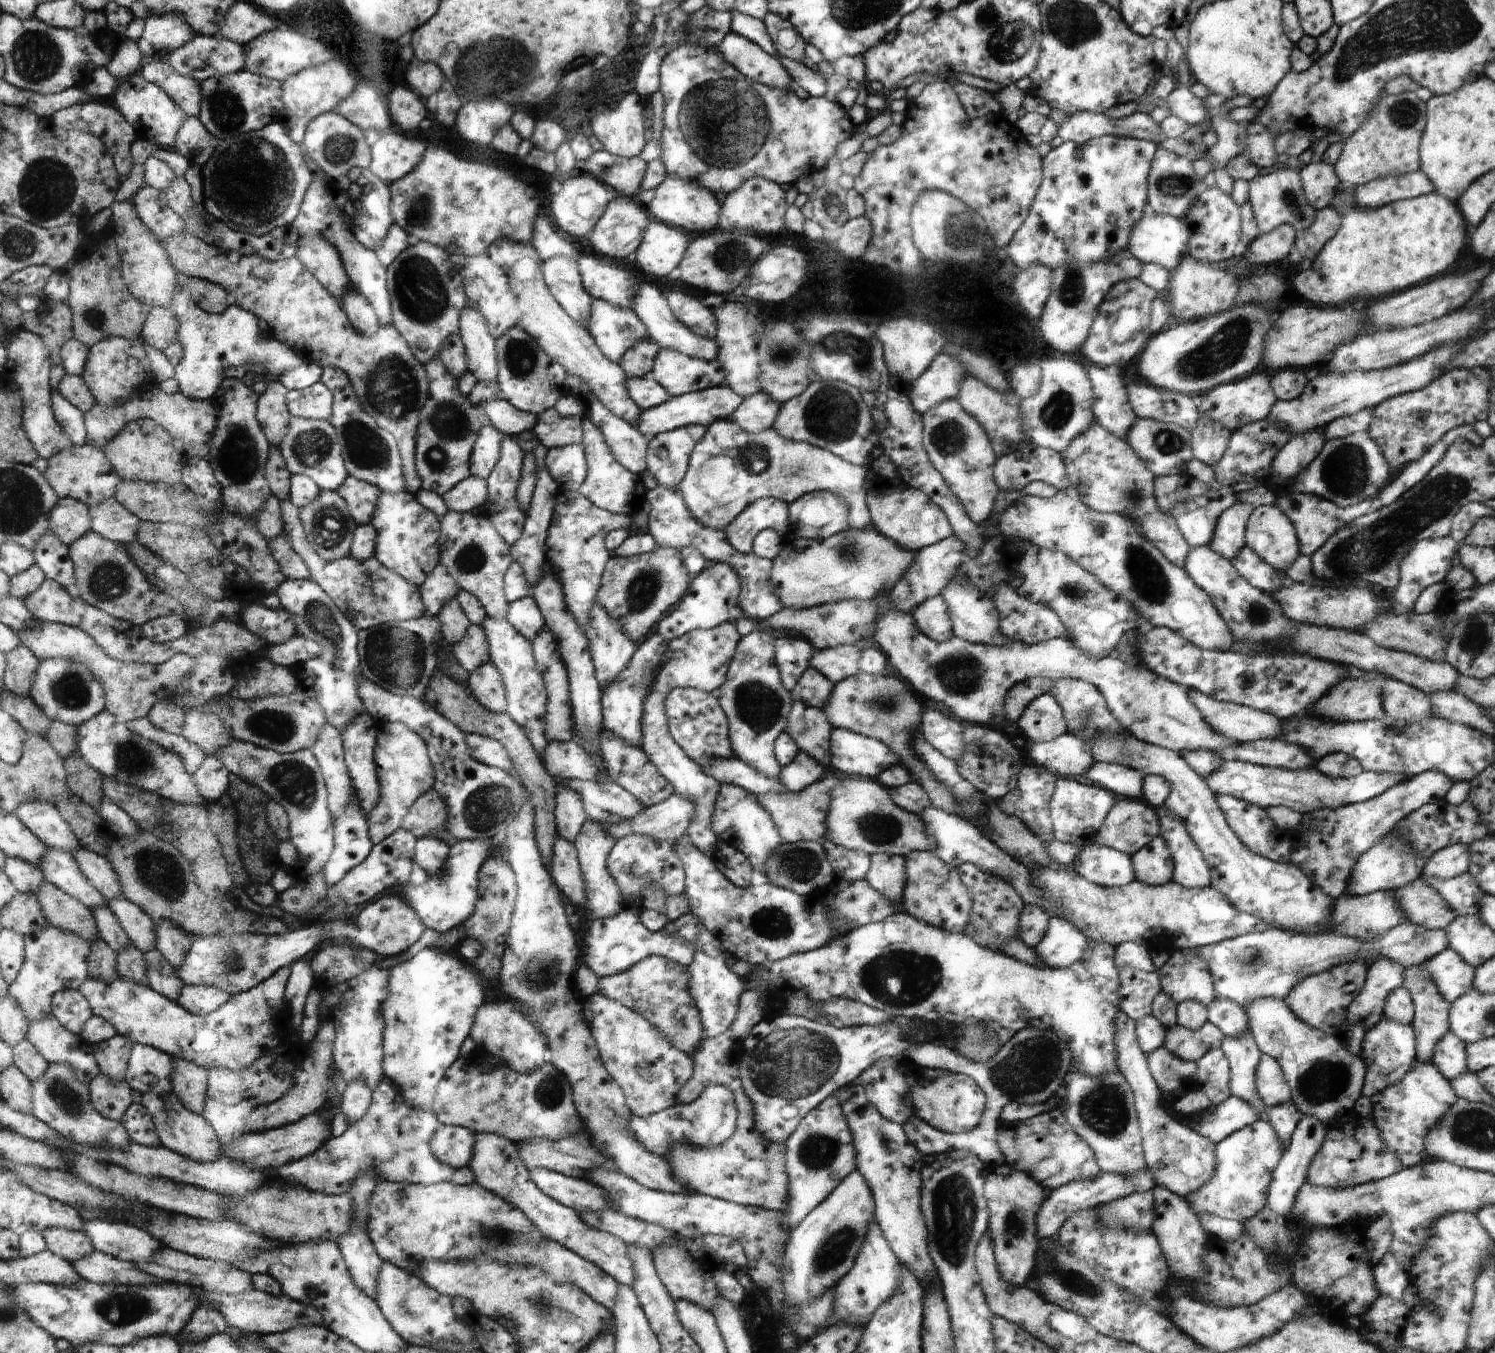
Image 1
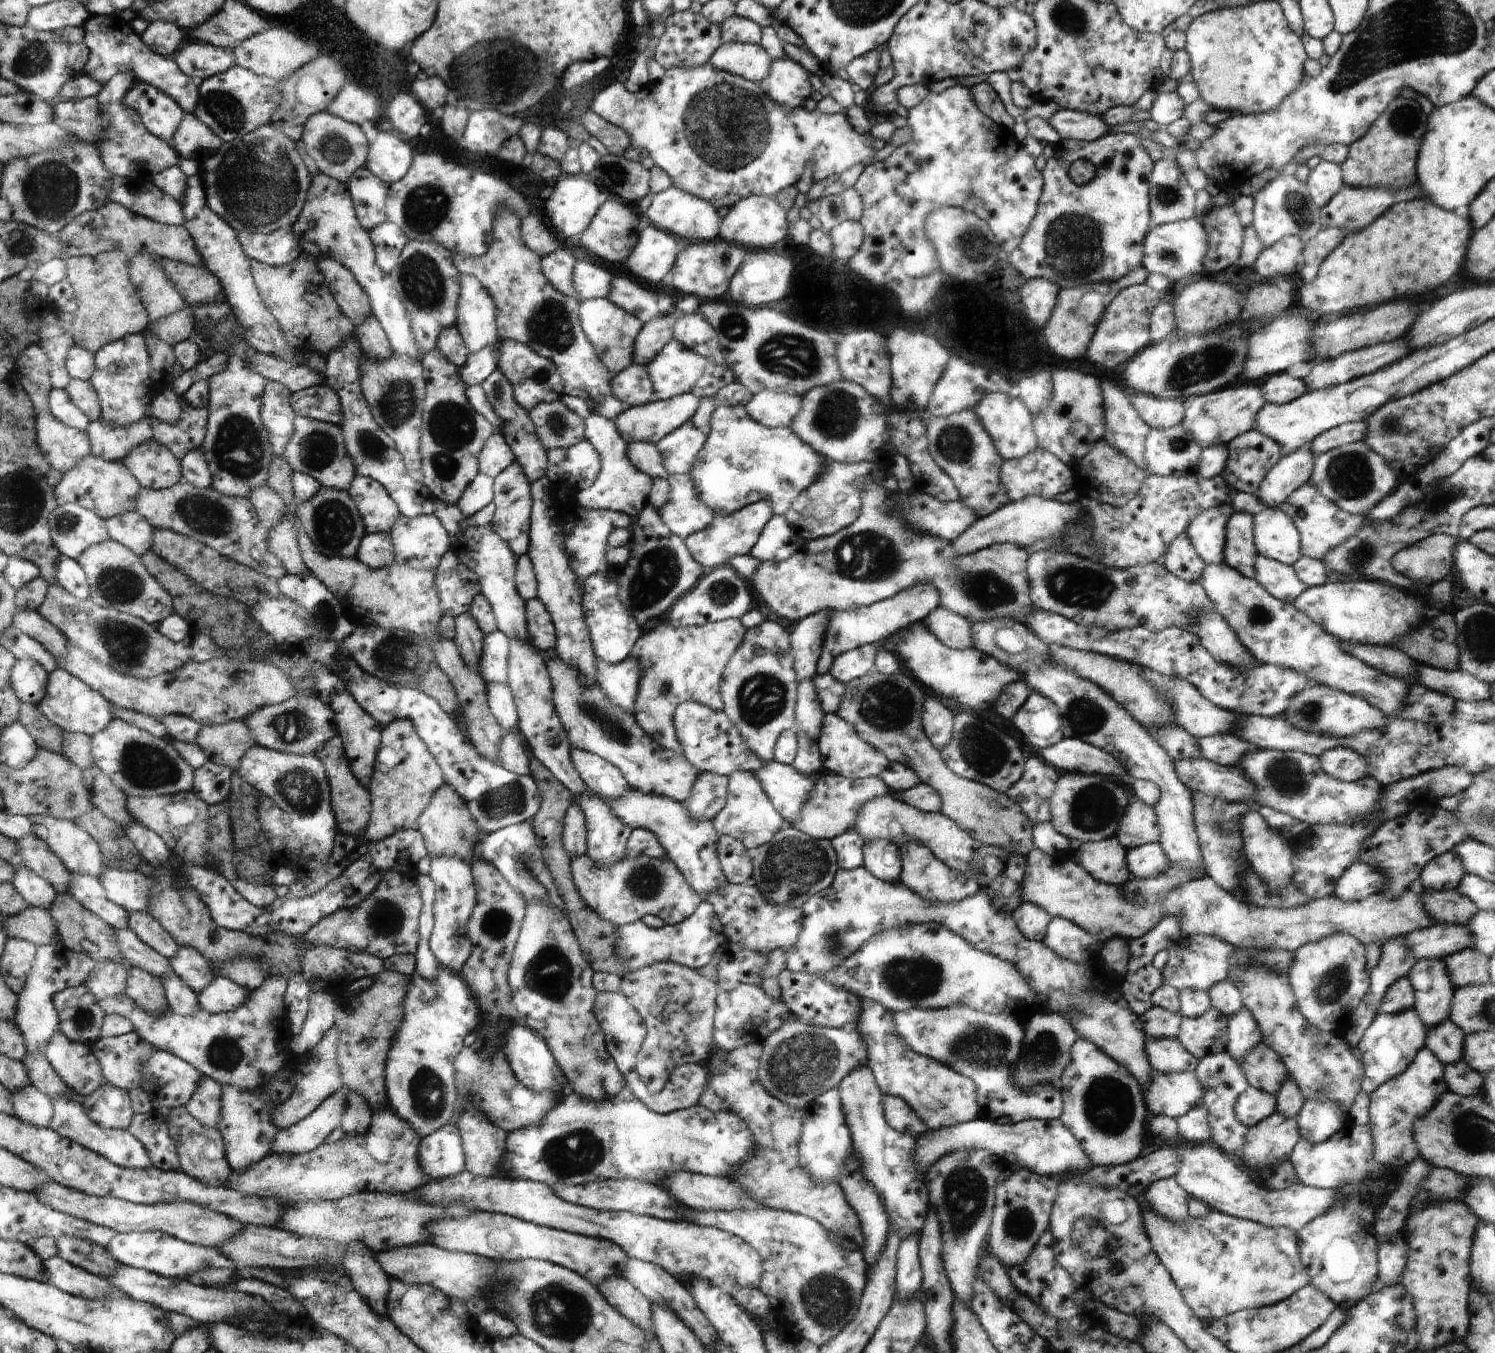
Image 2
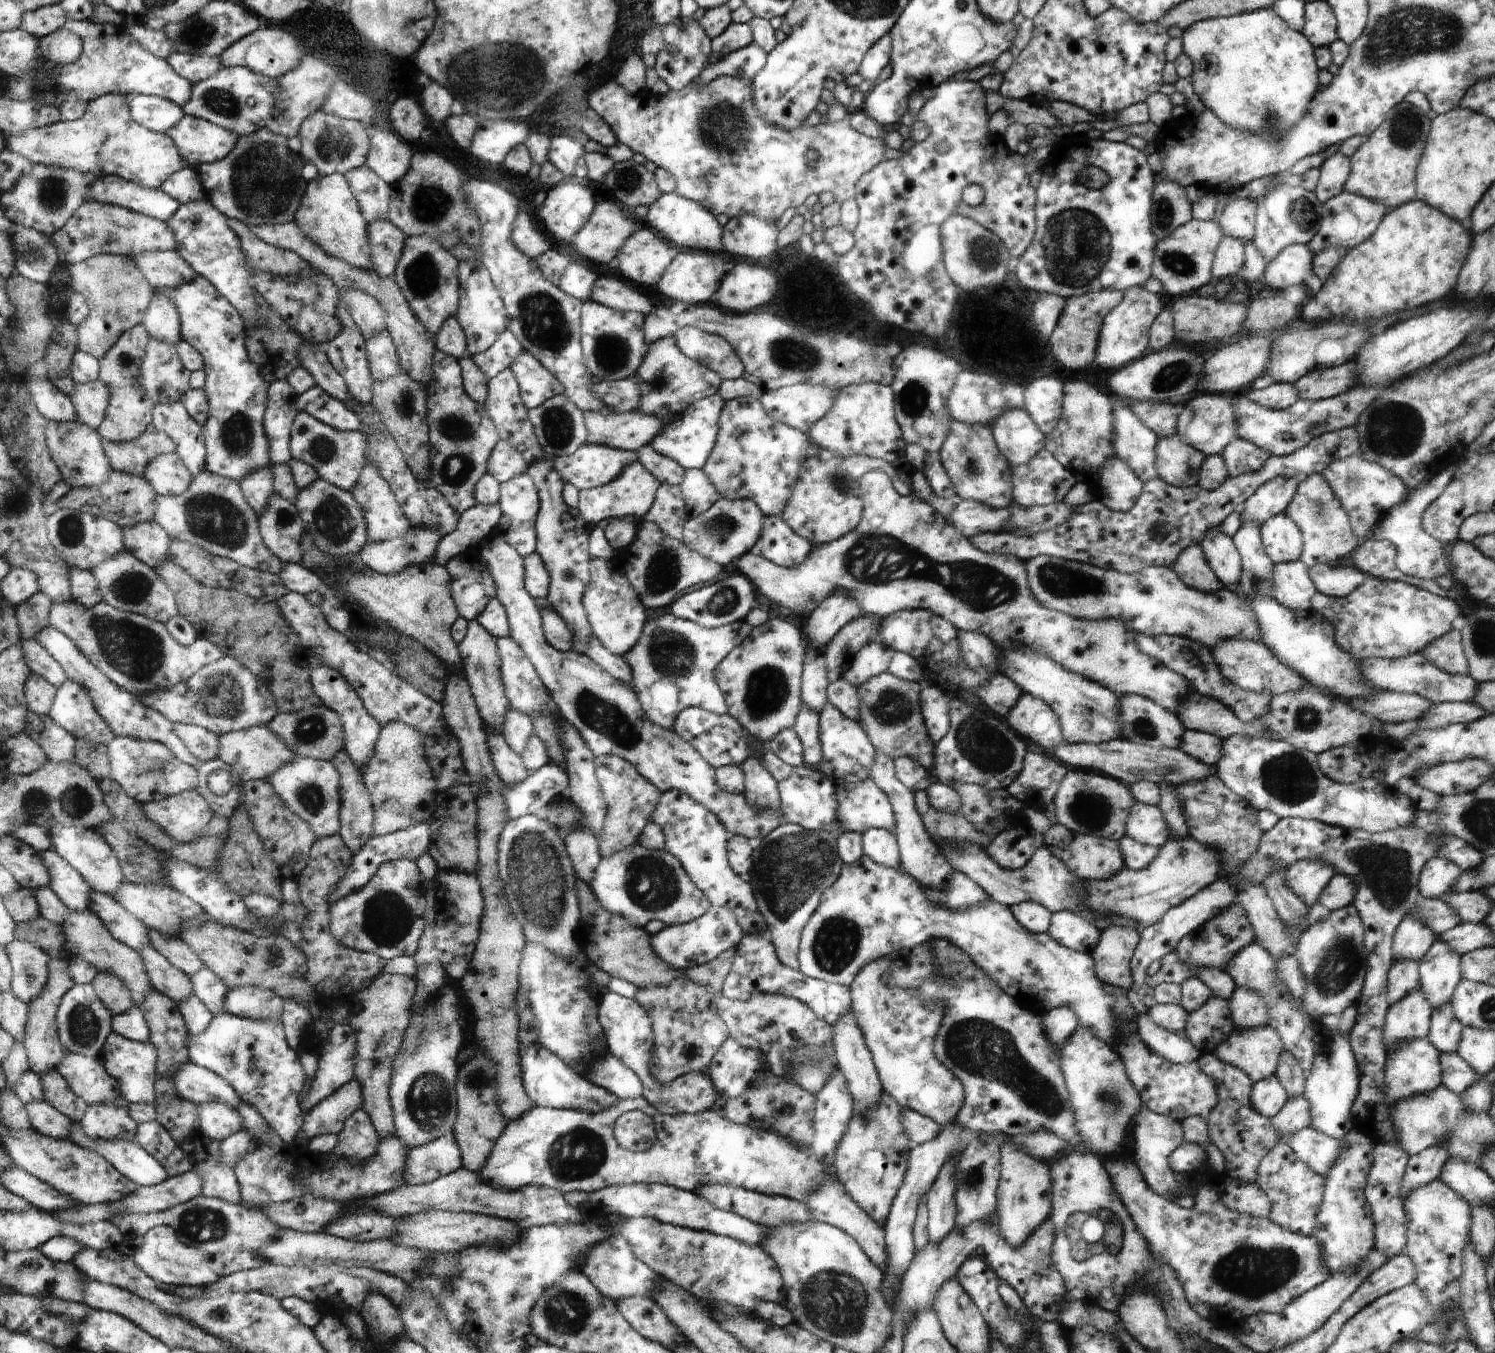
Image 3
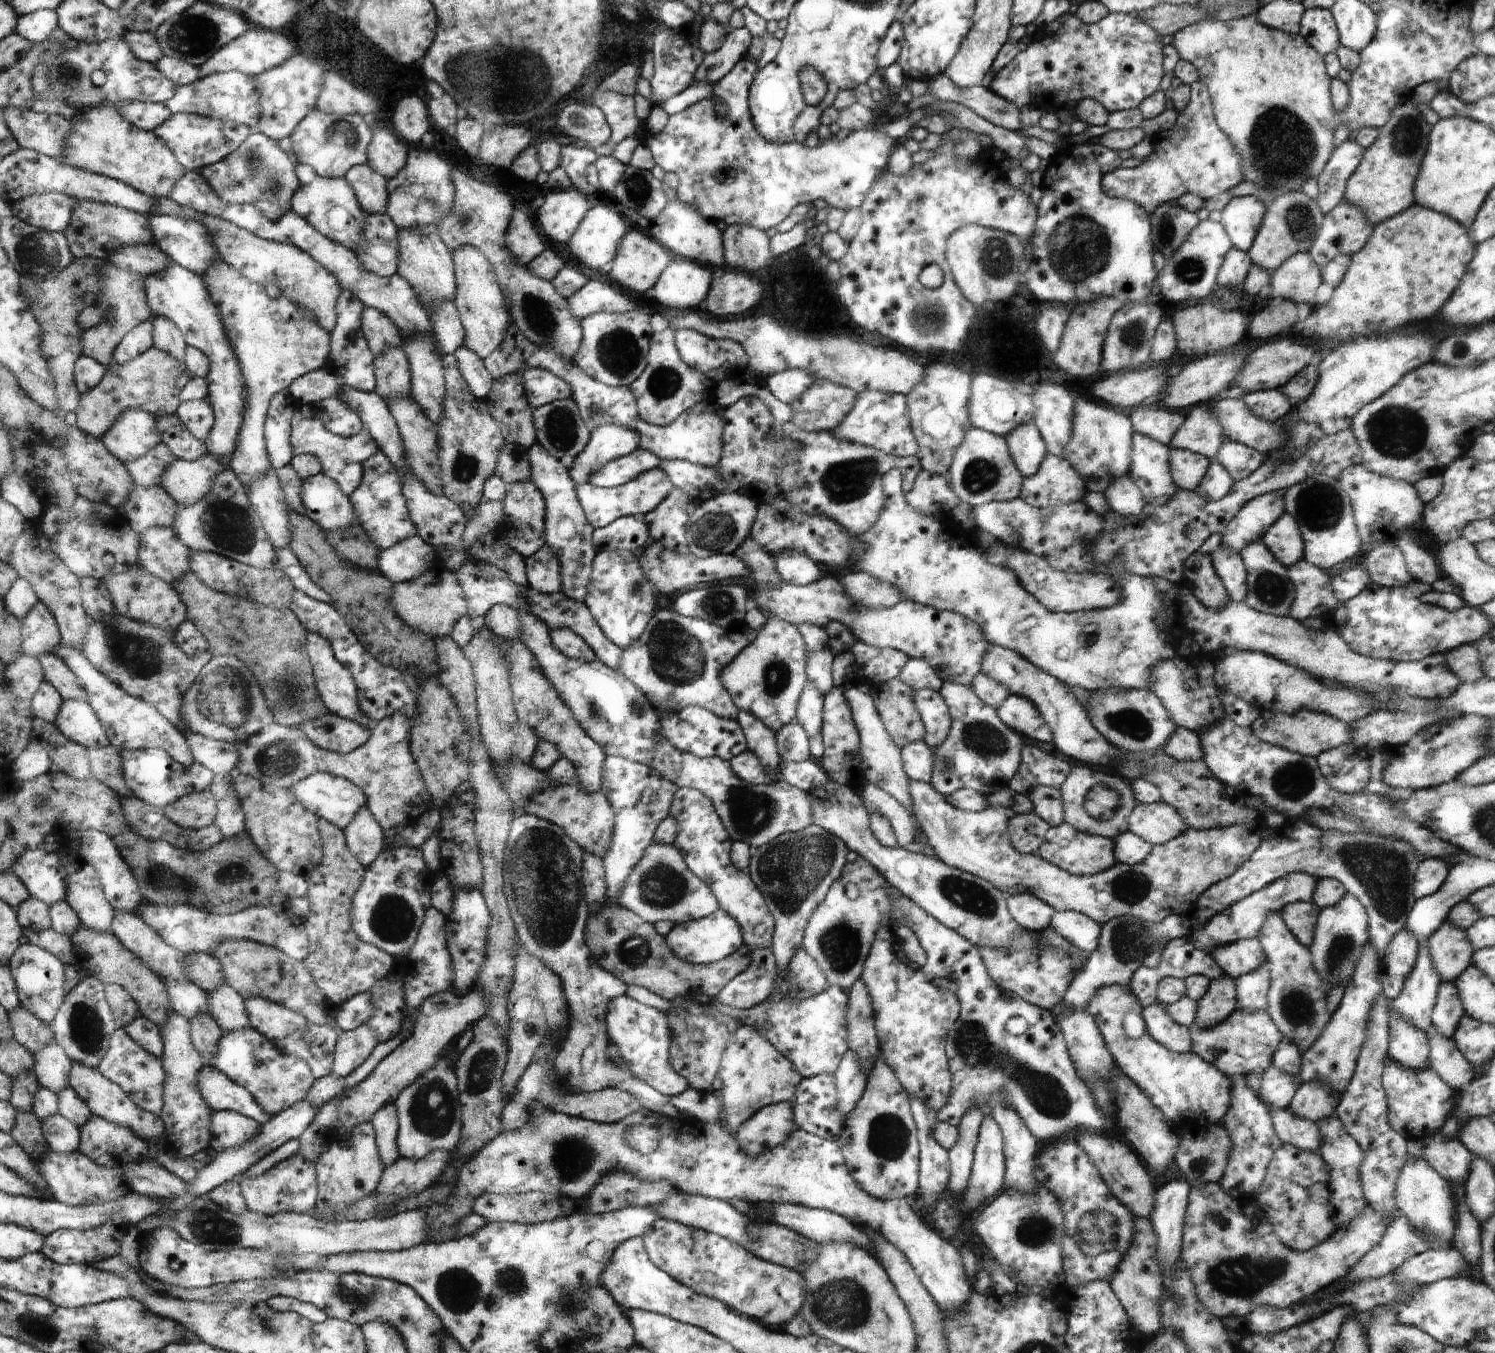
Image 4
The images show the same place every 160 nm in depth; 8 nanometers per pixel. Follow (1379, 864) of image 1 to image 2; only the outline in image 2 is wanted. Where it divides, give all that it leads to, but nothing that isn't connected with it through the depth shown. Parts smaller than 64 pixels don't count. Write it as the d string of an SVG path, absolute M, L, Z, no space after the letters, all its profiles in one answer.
M1354 862L1338 878L1333 894L1336 898L1342 899L1342 902L1356 902L1365 899L1371 894L1382 892L1385 887L1387 874L1383 875L1377 869L1369 867L1367 864Z

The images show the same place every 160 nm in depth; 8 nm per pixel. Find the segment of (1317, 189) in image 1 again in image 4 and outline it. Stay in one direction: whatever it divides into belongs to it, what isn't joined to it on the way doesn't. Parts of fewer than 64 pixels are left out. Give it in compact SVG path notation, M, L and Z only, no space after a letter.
M1346 137L1332 153L1317 178L1317 203L1325 215L1345 200L1345 186L1362 160L1365 148Z

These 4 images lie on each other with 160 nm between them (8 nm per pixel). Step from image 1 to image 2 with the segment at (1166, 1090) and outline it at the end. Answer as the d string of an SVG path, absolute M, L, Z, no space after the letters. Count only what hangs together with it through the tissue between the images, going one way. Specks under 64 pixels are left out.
M1147 1037L1146 1054L1151 1068L1160 1074L1194 1071L1198 1059L1188 1052L1177 1038L1153 1039Z

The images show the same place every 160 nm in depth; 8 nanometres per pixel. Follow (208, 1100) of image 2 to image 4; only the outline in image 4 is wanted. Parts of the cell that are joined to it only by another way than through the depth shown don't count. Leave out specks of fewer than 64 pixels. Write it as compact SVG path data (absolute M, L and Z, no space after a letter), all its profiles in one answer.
M217 1111L213 1118L213 1144L211 1148L221 1153L232 1147L250 1143L261 1134L262 1124L253 1118L234 1111Z

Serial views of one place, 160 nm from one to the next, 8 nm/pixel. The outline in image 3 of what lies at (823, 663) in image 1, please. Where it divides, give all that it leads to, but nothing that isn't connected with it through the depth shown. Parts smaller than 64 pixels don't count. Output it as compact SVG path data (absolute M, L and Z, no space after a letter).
M874 640L866 644L857 655L850 660L842 678L854 687L861 686L873 677L889 671L893 650Z

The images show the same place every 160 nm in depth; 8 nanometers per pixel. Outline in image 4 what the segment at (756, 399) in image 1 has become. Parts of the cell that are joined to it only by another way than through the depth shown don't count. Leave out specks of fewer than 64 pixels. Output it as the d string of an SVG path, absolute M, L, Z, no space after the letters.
M816 380L798 401L790 404L795 412L791 418L803 431L833 431L853 410L855 390L835 382Z

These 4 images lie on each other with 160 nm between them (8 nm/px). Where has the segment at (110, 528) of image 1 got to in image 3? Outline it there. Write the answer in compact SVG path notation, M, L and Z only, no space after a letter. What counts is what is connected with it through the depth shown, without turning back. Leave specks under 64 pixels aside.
M148 520L126 530L126 544L134 554L138 554L138 558L158 568L164 560L168 560L172 538L158 522Z

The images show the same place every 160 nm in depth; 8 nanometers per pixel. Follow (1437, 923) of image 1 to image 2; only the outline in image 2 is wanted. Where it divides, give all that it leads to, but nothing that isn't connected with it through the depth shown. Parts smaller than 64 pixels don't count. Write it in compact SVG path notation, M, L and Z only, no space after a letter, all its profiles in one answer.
M1456 890L1422 892L1426 912L1436 923L1450 923L1465 926L1479 911L1479 908Z

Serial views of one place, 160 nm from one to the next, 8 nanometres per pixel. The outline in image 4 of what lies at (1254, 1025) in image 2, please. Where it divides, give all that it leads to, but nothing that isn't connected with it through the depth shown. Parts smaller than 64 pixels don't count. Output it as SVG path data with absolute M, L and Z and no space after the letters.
M1265 955L1261 965L1251 973L1235 978L1237 1010L1253 1013L1267 1008L1267 994L1271 983L1271 966Z

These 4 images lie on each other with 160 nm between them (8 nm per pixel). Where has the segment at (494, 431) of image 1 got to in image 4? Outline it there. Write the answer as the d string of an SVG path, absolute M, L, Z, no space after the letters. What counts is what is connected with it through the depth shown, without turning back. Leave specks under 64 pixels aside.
M508 443L497 462L496 474L511 484L532 480L528 450Z

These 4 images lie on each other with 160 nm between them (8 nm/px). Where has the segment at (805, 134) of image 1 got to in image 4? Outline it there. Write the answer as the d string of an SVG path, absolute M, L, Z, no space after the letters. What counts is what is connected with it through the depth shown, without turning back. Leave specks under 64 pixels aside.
M750 56L742 57L732 70L726 73L716 84L712 98L720 98L727 106L727 113L717 113L717 103L710 99L702 99L687 109L675 115L670 115L668 124L662 132L654 133L635 115L634 96L622 96L618 93L604 93L596 100L600 110L606 110L606 118L612 127L612 136L609 143L614 147L625 138L637 135L641 144L648 147L652 153L656 166L660 166L666 173L678 176L680 184L676 190L678 200L704 218L710 220L724 220L728 225L746 225L768 230L778 226L794 206L807 204L810 206L814 200L824 200L830 207L847 211L858 209L870 194L871 187L881 178L886 170L890 152L894 148L893 138L878 132L876 129L852 131L845 139L838 142L833 135L827 142L819 143L813 148L798 143L768 142L755 129L752 115L749 111L750 85L753 83L759 66Z

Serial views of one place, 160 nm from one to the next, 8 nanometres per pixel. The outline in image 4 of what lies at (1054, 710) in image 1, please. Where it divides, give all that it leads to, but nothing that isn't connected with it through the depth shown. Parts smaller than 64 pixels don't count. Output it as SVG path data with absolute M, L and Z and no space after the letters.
M1011 692L1004 704L997 708L997 713L1006 726L1013 727L1027 739L1046 742L1046 744L1053 740L1052 728L1045 721L1041 711L1029 699Z

